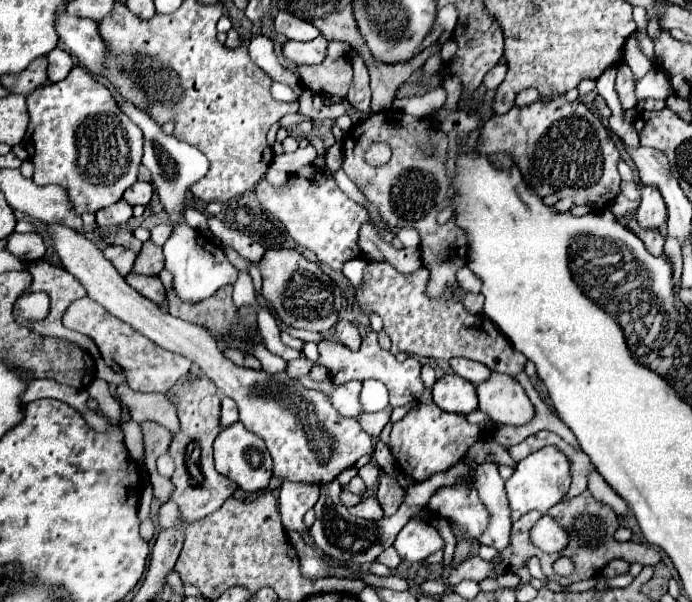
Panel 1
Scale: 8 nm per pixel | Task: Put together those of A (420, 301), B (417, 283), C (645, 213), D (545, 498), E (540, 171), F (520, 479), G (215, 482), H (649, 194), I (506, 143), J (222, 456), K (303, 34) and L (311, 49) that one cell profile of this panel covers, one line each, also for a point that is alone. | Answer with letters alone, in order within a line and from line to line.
A B
C H
D F
E I
G
J
K
L

